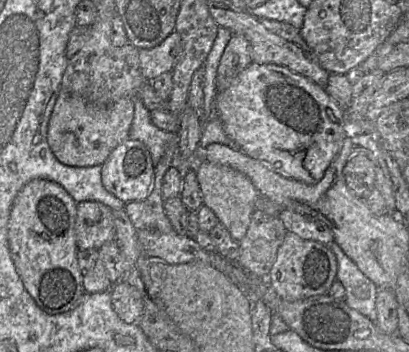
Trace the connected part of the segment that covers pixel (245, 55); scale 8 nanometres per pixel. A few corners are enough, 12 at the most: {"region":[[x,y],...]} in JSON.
{"region":[[233,34],[221,56],[217,93],[252,63],[250,43]]}

